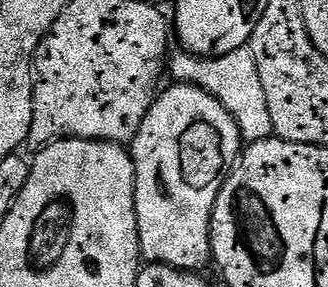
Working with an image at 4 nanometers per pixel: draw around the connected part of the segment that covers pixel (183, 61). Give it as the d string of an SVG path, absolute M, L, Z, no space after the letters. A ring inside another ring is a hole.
M243 46L217 58L199 58L196 54L179 53L173 53L170 58L170 74L176 77L173 79L177 83L197 86L217 98L222 108L226 108L226 112L230 112L230 116L238 124L240 137L245 143L273 137L270 104L266 104L262 76L258 76L258 60L254 60L251 48Z

